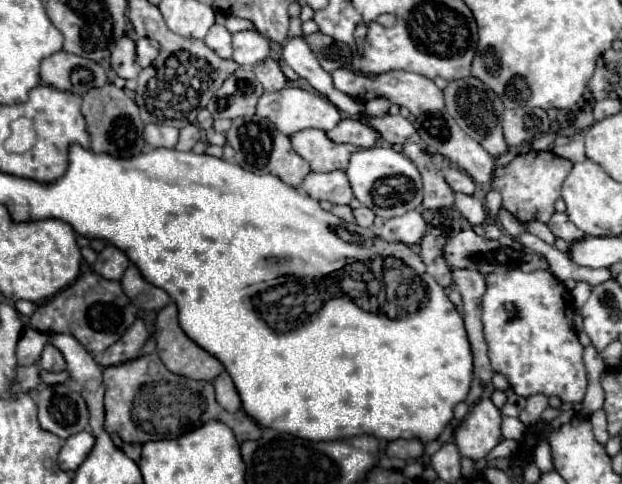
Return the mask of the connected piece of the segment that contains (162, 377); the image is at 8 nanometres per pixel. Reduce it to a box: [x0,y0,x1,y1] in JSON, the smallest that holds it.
[104,353,260,463]

